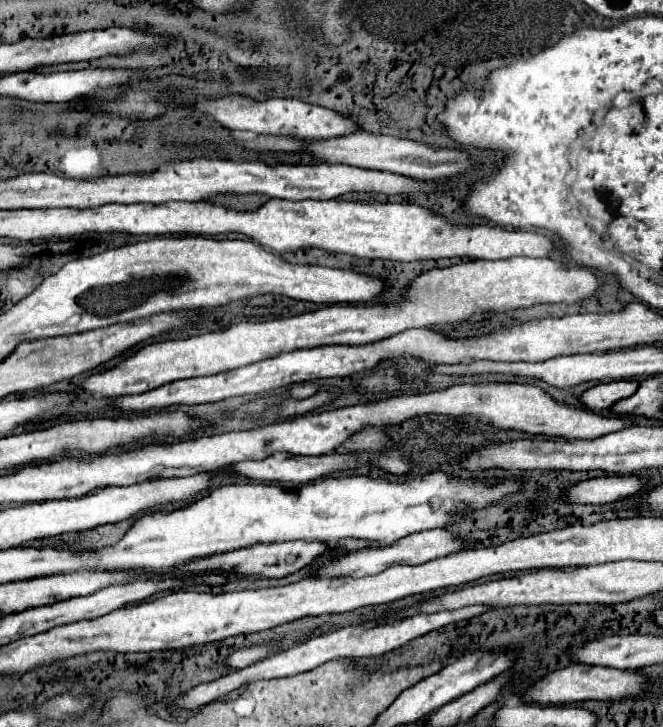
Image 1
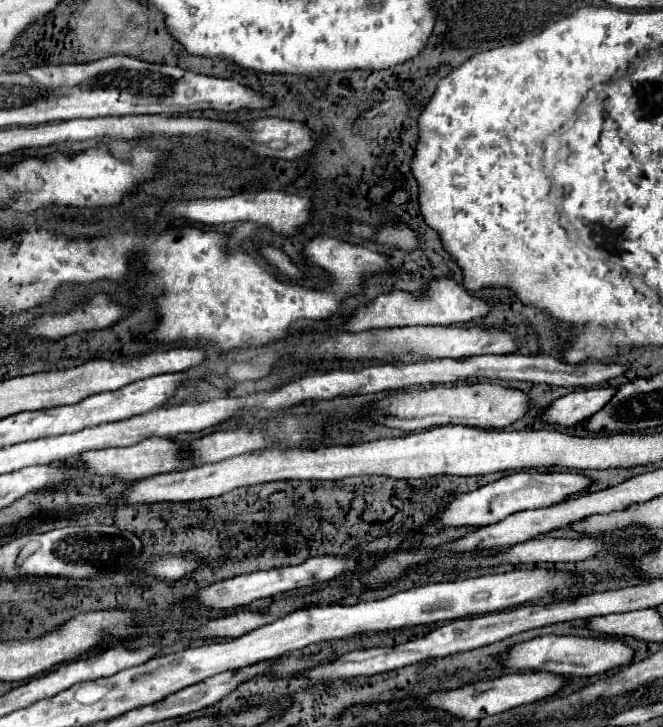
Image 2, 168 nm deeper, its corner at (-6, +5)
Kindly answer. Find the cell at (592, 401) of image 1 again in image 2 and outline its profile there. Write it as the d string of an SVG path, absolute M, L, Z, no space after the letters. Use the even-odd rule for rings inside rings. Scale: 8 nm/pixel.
M607 385L607 387L593 387L593 389L581 389L581 391L569 393L553 401L553 405L541 415L541 419L547 423L571 427L601 411L611 401L615 391L617 391L615 387Z

